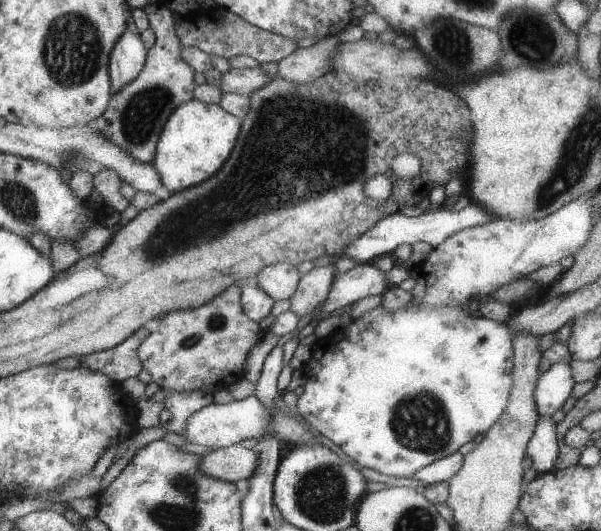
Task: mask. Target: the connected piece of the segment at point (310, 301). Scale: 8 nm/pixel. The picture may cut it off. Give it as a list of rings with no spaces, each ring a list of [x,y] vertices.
[[[332,262],[328,266],[314,267],[308,274],[301,276],[296,292],[289,299],[292,303],[290,311],[295,312],[303,323],[326,300],[335,274]]]

